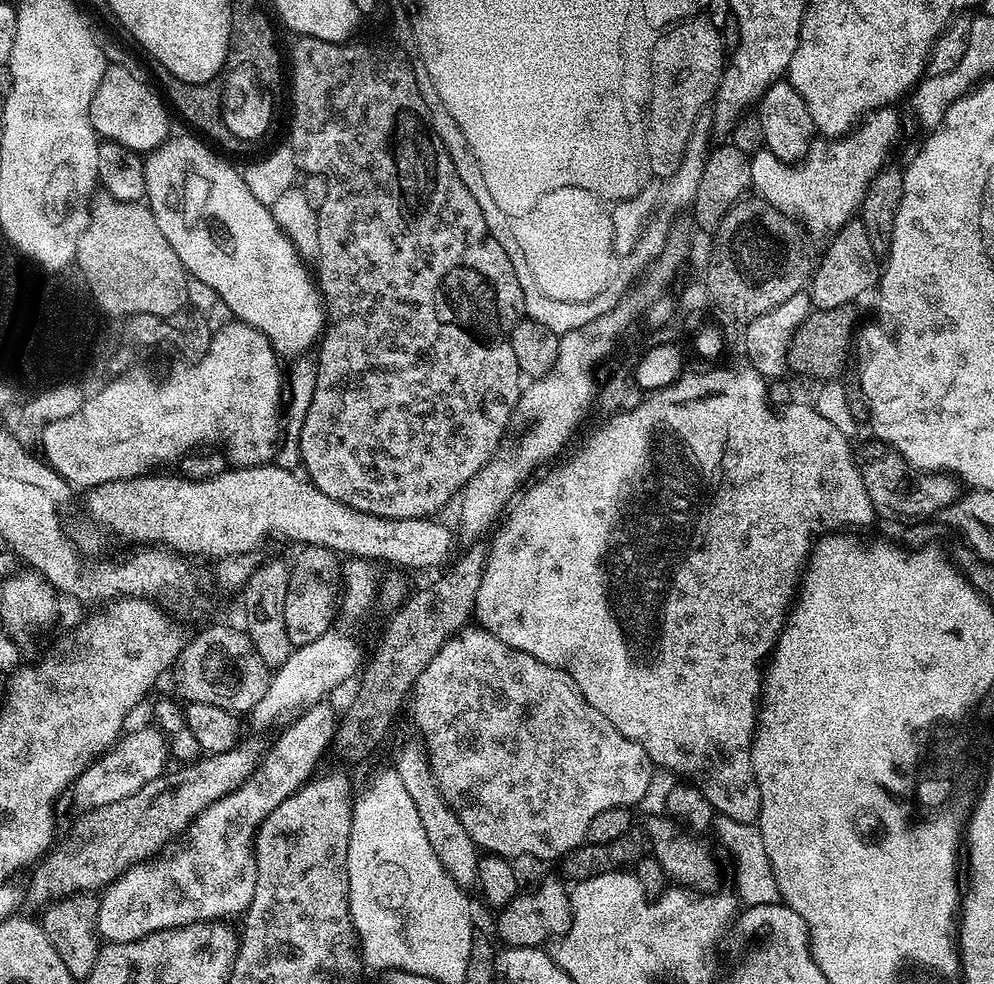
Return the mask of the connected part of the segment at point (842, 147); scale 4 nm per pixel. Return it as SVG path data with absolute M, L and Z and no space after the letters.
M892 106L877 108L876 111L869 112L855 130L839 138L817 139L809 148L808 155L797 164L786 164L767 150L751 153L751 191L759 199L765 200L770 206L774 206L805 229L817 228L820 232L835 234L841 226L859 213L860 204L864 200L870 182L889 163L888 155L900 140L900 116L895 112L896 110Z

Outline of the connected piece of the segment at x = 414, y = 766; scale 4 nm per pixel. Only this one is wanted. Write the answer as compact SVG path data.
M419 747L416 748L410 748L399 756L394 764L394 771L402 778L403 786L409 791L410 798L417 807L418 818L425 827L426 838L429 839L430 846L433 847L434 854L438 855L438 860L442 862L443 868L460 887L470 888L470 885L473 887L477 883L477 862L480 850L470 838L464 825L458 822L458 816L442 798L427 755Z

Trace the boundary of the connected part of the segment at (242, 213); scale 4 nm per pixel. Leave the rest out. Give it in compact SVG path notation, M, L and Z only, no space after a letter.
M176 136L164 141L143 157L144 161L144 178L146 180L146 188L144 195L148 208L154 214L154 222L158 222L158 230L162 230L162 235L166 237L166 242L170 242L170 246L174 246L174 254L178 254L178 258L182 262L185 273L194 278L198 278L201 282L206 282L212 286L219 296L219 300L226 302L232 311L233 317L241 324L249 324L258 329L262 334L266 334L266 338L271 342L272 347L277 353L284 358L296 358L307 350L310 344L315 345L319 341L326 323L326 313L322 303L322 297L318 291L317 285L306 276L305 270L302 268L303 261L300 259L299 253L285 238L285 234L277 227L272 217L272 209L267 204L258 202L258 198L254 198L254 194L250 194L250 186L246 186L244 177L239 167L235 168L232 164L227 164L222 157L216 152L211 152L207 148L209 145L203 139L192 136Z

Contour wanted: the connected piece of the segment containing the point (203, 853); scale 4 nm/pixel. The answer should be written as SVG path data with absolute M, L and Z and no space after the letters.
M328 702L319 704L311 704L309 708L303 709L295 717L297 719L281 734L280 738L267 749L265 756L260 760L260 765L254 770L254 774L250 778L246 778L246 782L242 782L242 786L238 786L230 794L223 796L218 802L211 804L201 816L197 818L195 823L191 825L186 833L186 841L188 845L181 850L177 856L172 856L169 860L165 858L157 859L155 862L136 864L133 868L128 868L127 871L115 880L112 884L103 891L99 897L100 909L98 910L98 931L105 941L117 944L118 942L134 942L138 938L146 938L155 932L161 932L167 928L177 928L178 926L186 926L187 924L197 924L203 920L224 920L232 918L228 916L239 917L241 914L248 911L250 902L254 898L254 882L256 881L256 854L254 851L254 841L256 838L256 829L259 828L262 821L270 814L270 810L274 810L274 806L282 806L282 802L286 802L286 798L290 798L290 794L297 792L302 785L313 779L316 768L316 763L324 756L324 751L329 751L332 740L336 736L336 726L338 723L338 712L328 705Z

